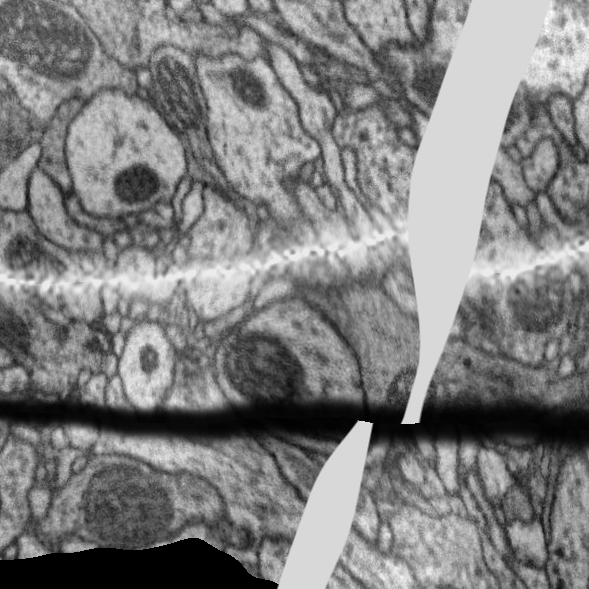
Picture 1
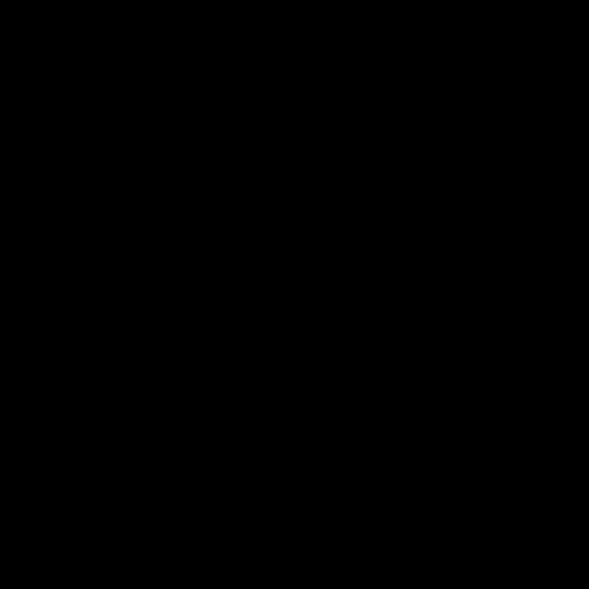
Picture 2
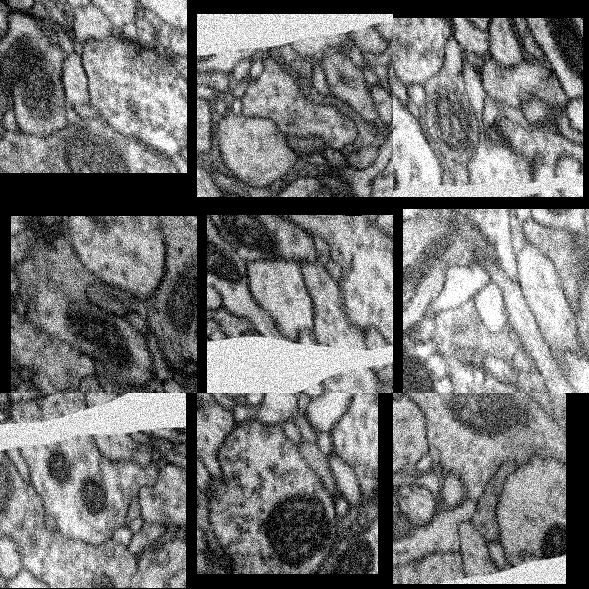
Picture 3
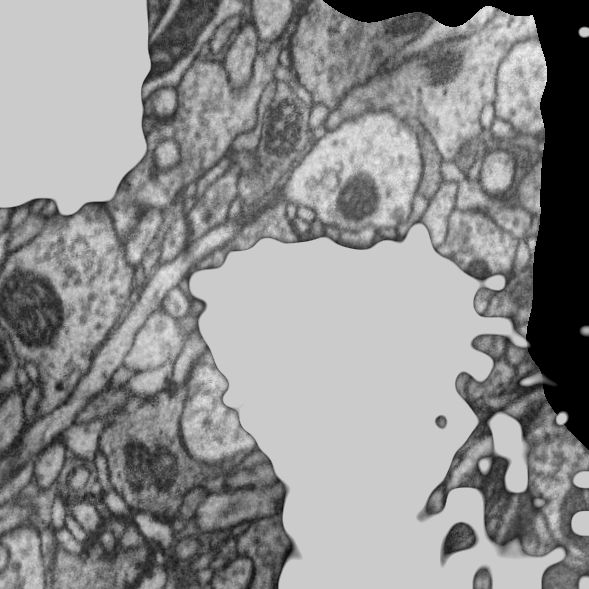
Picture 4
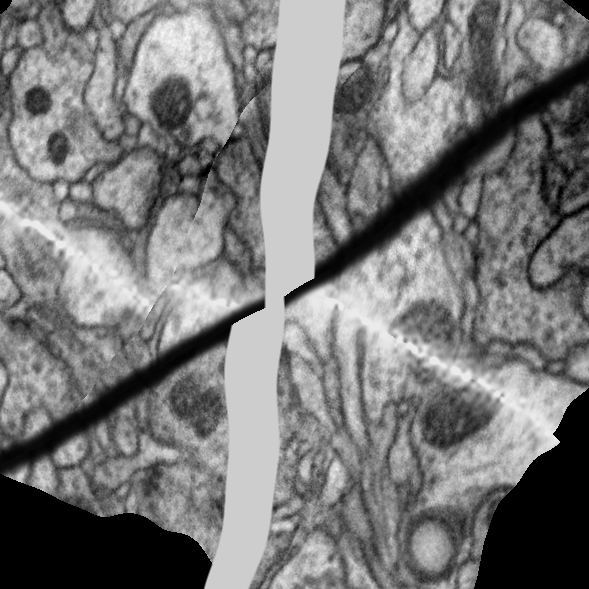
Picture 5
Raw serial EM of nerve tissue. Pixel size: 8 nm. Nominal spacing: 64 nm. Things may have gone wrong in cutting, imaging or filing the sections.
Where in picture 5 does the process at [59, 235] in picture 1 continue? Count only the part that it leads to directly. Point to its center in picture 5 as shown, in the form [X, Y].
[100, 94]

